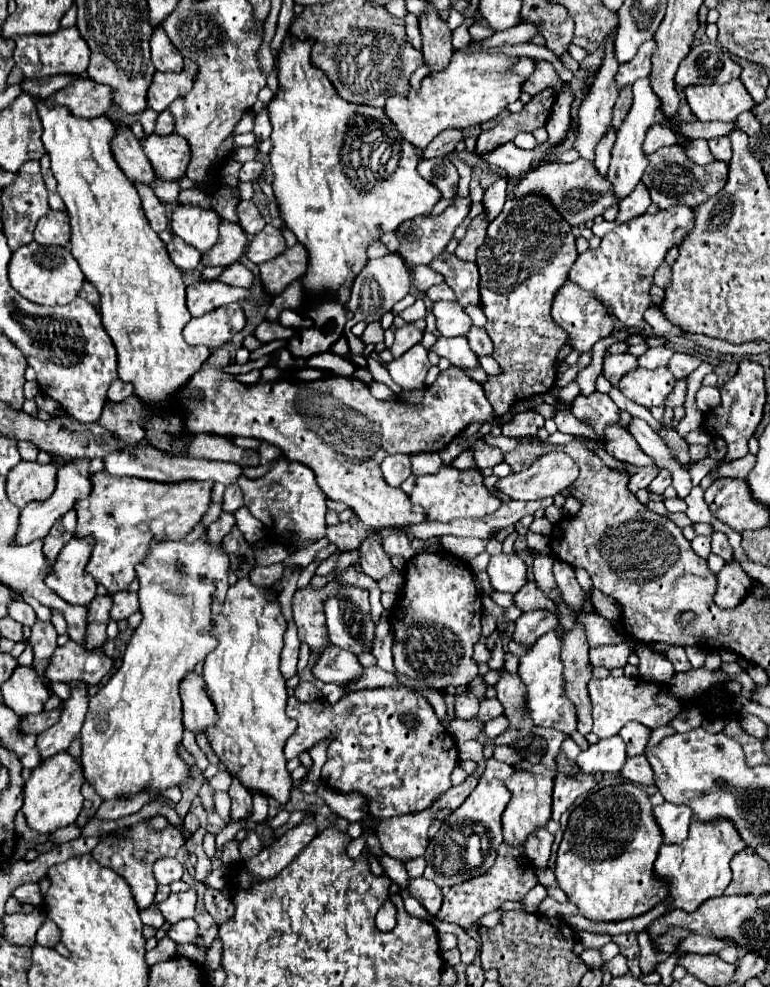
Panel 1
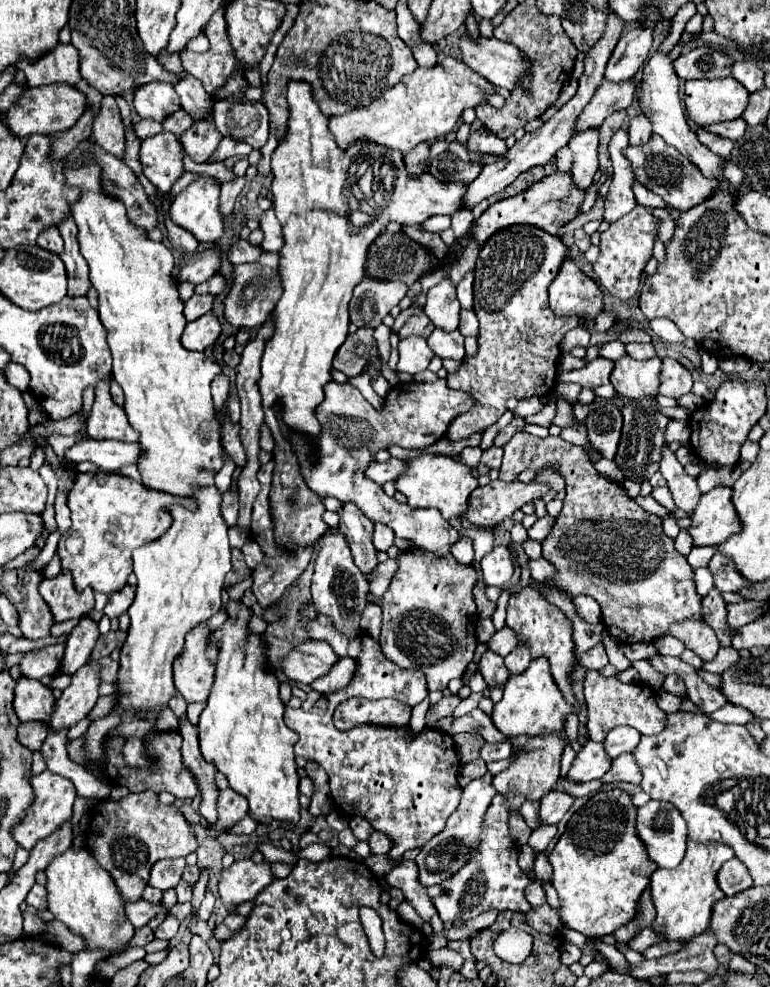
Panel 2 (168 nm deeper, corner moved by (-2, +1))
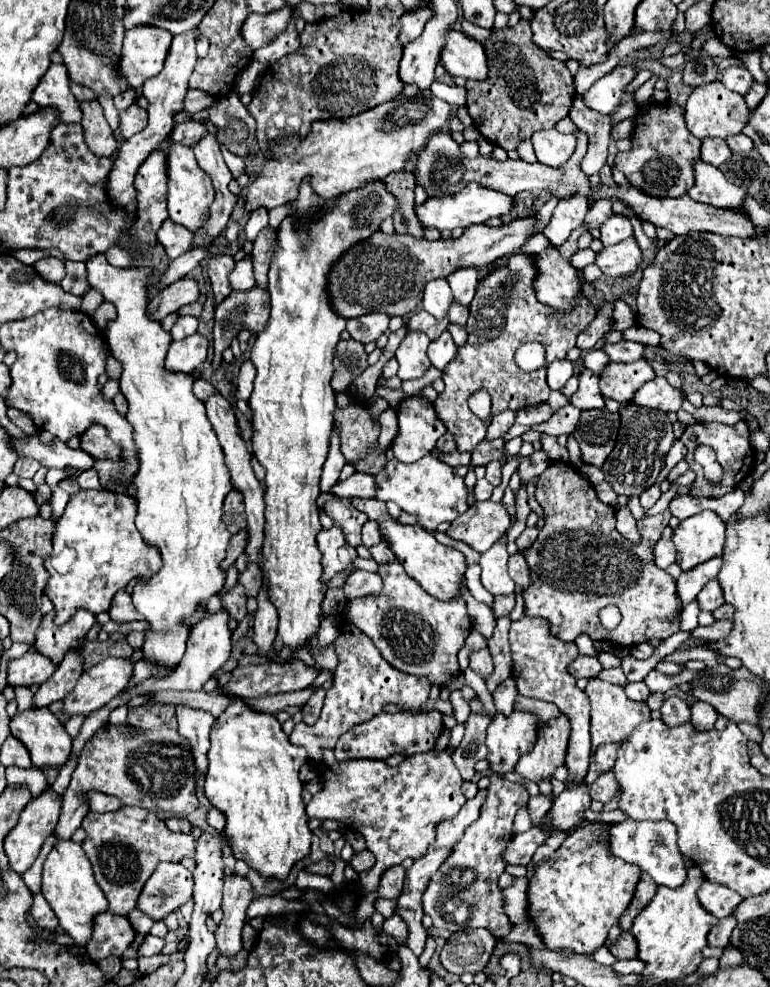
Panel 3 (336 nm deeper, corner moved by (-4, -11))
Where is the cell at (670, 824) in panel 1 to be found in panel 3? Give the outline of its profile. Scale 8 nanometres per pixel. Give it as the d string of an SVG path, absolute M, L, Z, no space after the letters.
M625 820L619 824L613 824L611 830L611 852L619 858L625 858L631 864L637 864L643 872L647 872L655 884L663 884L669 888L677 888L683 884L687 870L683 862L683 854L677 846L677 828L673 822L633 822Z

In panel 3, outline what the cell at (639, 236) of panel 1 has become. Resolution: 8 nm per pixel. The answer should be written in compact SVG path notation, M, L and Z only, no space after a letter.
M635 236L627 238L625 242L603 248L597 254L595 264L603 270L605 276L613 276L613 278L633 276L633 272L641 264L641 248L639 248Z

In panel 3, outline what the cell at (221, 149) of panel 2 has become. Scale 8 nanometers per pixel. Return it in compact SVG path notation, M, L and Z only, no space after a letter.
M171 144L171 150L167 154L169 154L169 196L167 196L169 218L191 232L197 232L207 222L209 206L213 204L215 198L211 178L199 168L191 148L181 144Z

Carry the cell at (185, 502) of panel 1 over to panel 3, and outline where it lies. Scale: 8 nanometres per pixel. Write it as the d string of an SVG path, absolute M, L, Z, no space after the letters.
M97 488L97 490L79 490L77 494L71 496L61 520L55 526L53 550L51 558L47 558L47 570L51 578L45 588L45 594L55 604L55 620L59 624L71 620L77 608L85 608L91 614L107 612L113 596L119 590L123 590L131 580L135 580L137 576L153 576L161 568L161 552L141 538L139 530L135 528L135 516L137 516L137 502L133 496L123 492Z

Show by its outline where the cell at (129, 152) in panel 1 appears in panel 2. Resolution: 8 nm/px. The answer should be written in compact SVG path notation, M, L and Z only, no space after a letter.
M103 96L101 108L93 120L93 142L103 146L109 154L123 158L125 132L123 132L119 108L113 96Z

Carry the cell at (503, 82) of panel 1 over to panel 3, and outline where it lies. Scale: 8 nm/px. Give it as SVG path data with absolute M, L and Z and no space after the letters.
M405 86L399 96L363 114L313 122L307 138L291 136L273 146L275 160L267 160L259 178L249 184L245 206L247 210L259 206L271 210L287 204L297 198L299 182L305 176L311 176L311 186L321 198L335 198L363 186L367 180L383 180L387 174L403 170L405 164L425 148L429 138L449 124L451 116L451 104L435 98L431 90Z

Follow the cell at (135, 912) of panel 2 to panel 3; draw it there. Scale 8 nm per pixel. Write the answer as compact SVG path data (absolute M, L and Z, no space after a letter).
M111 912L97 914L93 926L93 938L87 944L89 956L99 962L103 958L115 956L123 958L123 952L135 940L135 930L125 916L117 916Z

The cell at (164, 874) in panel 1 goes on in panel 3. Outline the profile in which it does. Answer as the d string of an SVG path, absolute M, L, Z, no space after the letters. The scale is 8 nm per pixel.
M161 862L139 896L137 908L153 920L163 920L193 894L193 876L181 864Z

